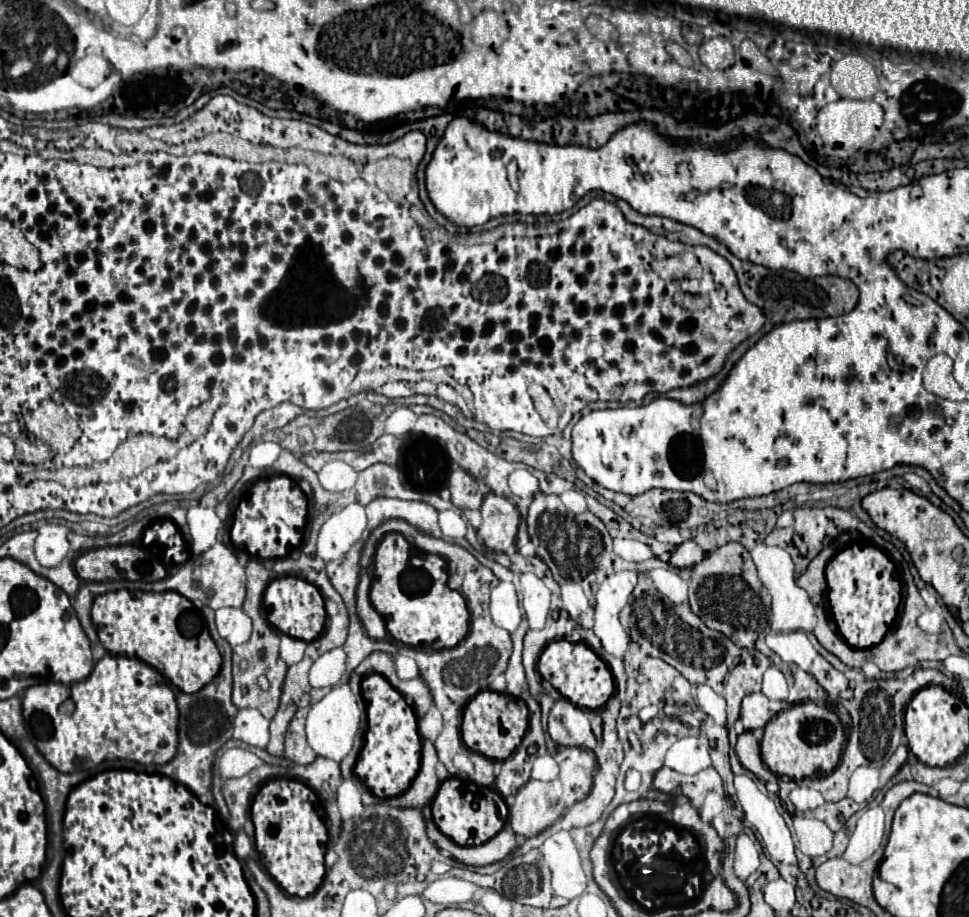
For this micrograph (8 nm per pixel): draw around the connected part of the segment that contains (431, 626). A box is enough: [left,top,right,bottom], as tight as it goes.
[371,533,469,649]

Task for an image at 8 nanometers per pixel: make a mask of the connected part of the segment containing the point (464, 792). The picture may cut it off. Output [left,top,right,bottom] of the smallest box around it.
[431,777,509,845]

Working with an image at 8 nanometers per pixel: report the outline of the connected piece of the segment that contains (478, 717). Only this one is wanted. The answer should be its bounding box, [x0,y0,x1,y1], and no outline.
[463,691,529,761]

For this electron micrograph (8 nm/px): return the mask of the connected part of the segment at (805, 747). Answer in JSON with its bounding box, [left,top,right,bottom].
[761,701,845,781]

